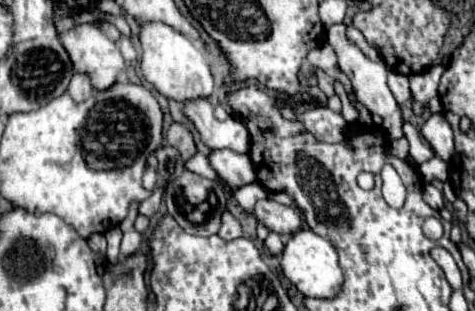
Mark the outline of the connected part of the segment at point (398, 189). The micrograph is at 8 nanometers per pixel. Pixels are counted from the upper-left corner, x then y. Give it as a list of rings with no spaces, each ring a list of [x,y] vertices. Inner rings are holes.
[[[385,164],[381,171],[382,195],[386,203],[393,208],[401,208],[406,199],[406,187],[390,164]]]

